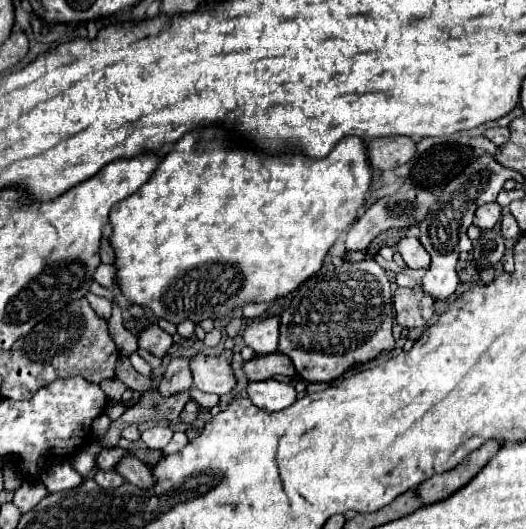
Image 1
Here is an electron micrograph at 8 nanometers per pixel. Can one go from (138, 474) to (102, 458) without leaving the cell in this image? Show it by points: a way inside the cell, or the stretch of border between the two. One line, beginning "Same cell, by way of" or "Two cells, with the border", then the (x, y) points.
Two cells, with the border (115, 470), (115, 467), (119, 464), (119, 461), (121, 461), (121, 459), (124, 459), (128, 454), (131, 454)

